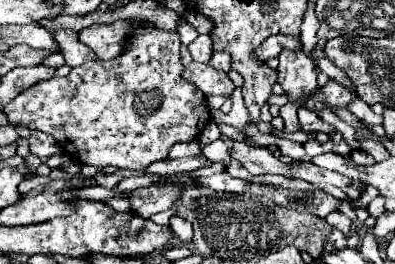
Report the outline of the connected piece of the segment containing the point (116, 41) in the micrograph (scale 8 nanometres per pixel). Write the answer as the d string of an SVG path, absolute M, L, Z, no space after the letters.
M115 21L109 25L91 25L79 31L79 41L85 43L99 61L109 61L123 51L123 43L131 31L131 23Z

